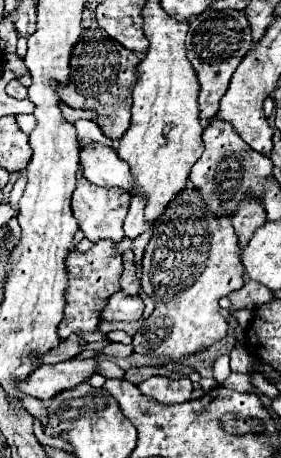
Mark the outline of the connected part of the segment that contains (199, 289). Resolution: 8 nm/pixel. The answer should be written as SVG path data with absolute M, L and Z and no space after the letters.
M189 180L187 186L167 204L161 218L153 222L153 238L149 240L141 262L141 282L145 294L155 300L155 310L143 324L143 336L141 332L133 336L133 350L157 356L161 362L179 362L183 356L189 356L199 348L211 346L213 342L221 340L229 324L227 318L221 316L219 300L243 286L243 268L239 256L241 248L237 234L231 226L231 216L211 216L201 192Z

